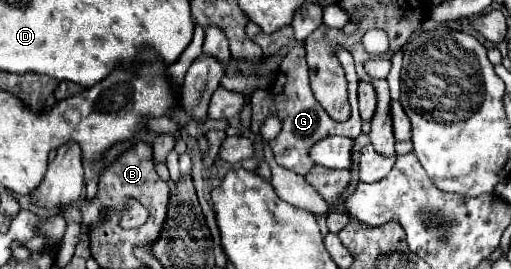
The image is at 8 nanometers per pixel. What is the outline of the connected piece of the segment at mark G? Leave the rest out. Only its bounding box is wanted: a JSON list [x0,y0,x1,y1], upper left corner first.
[251,43,361,175]

